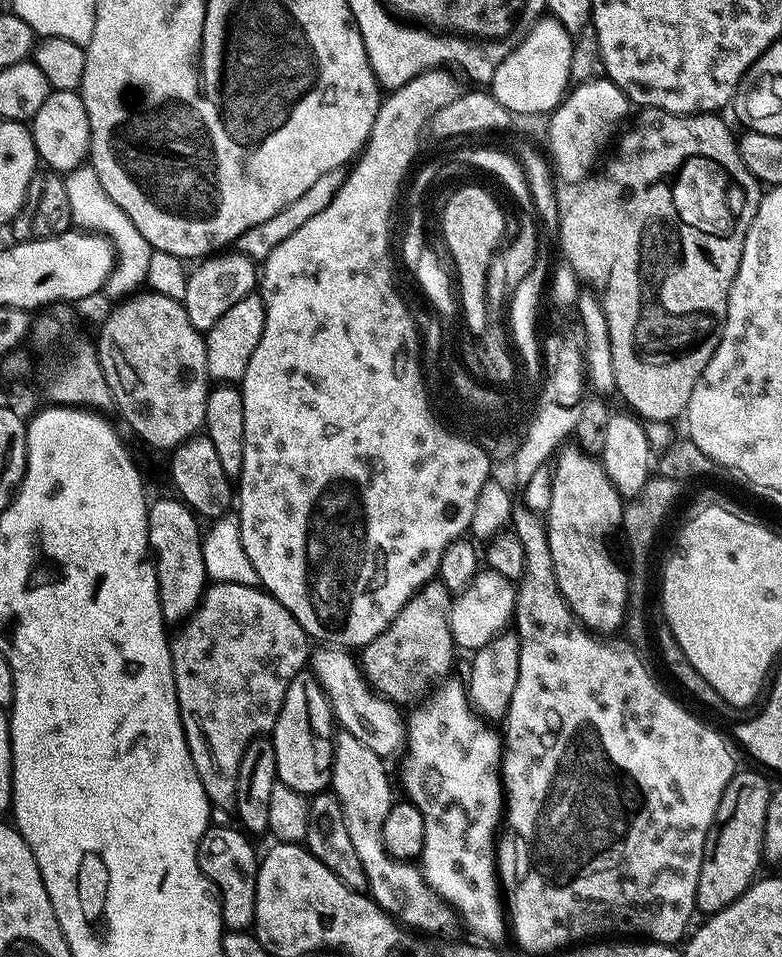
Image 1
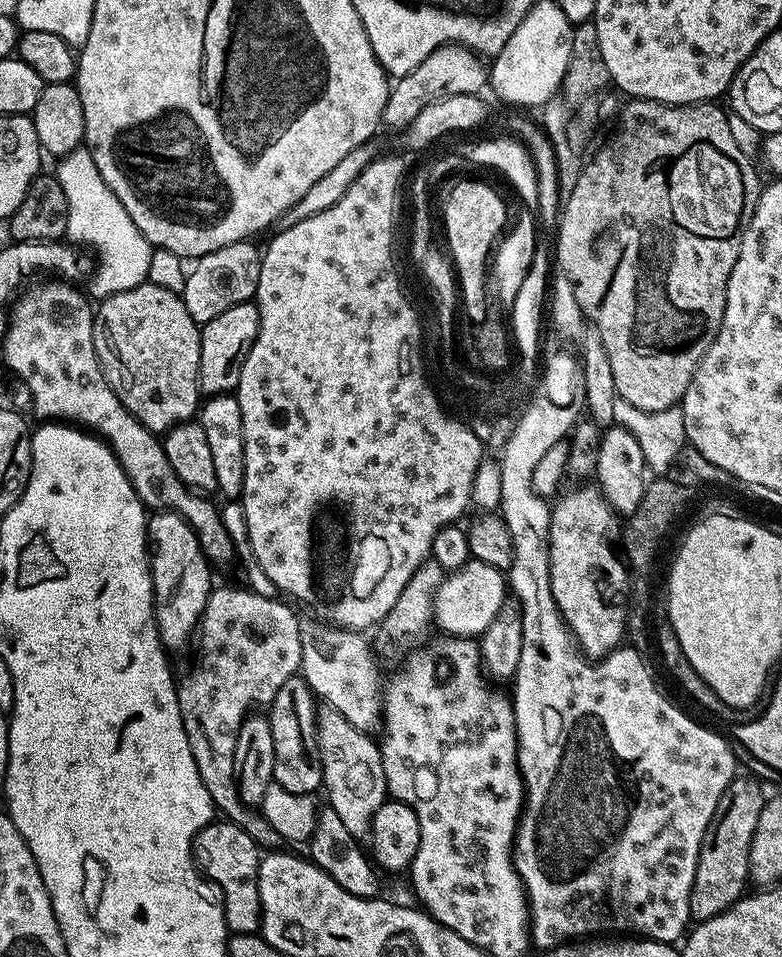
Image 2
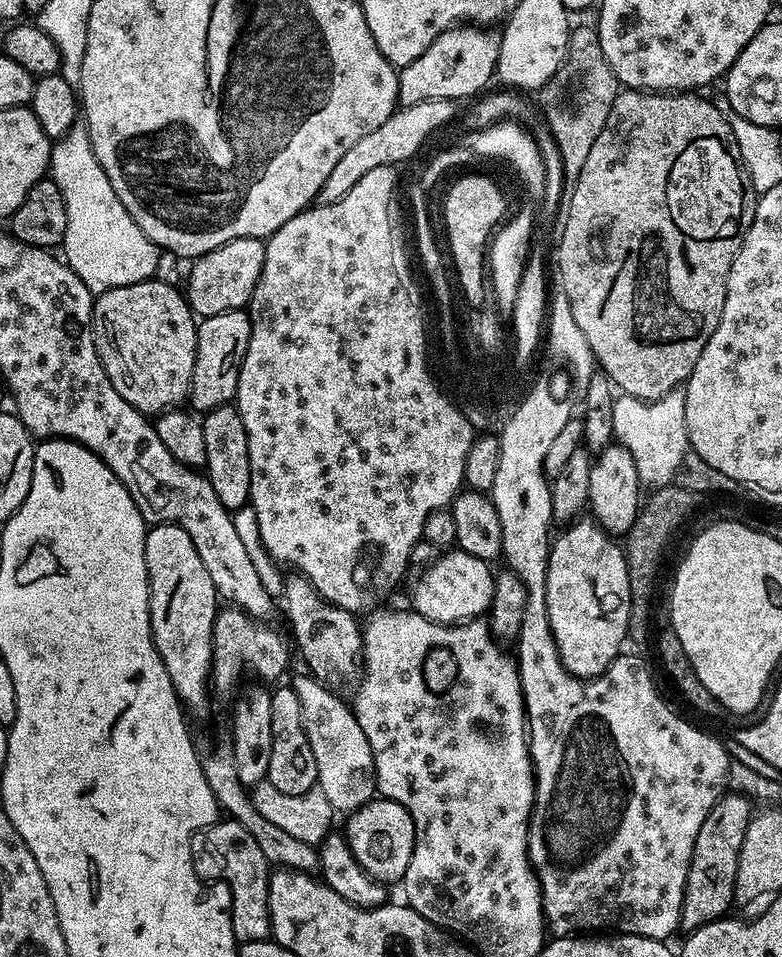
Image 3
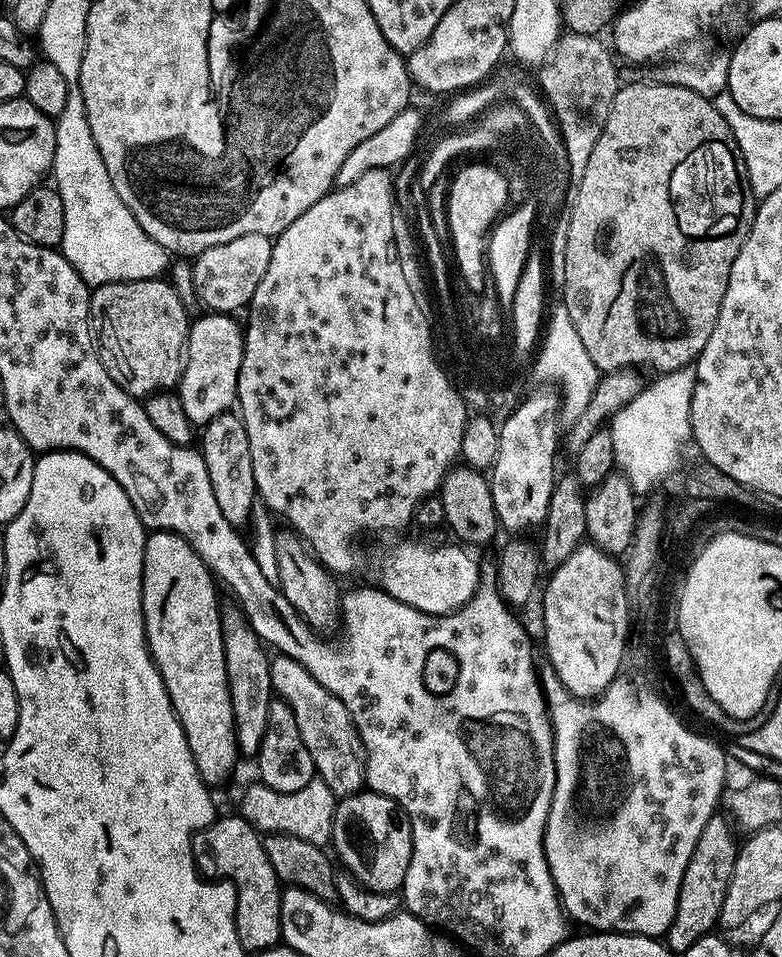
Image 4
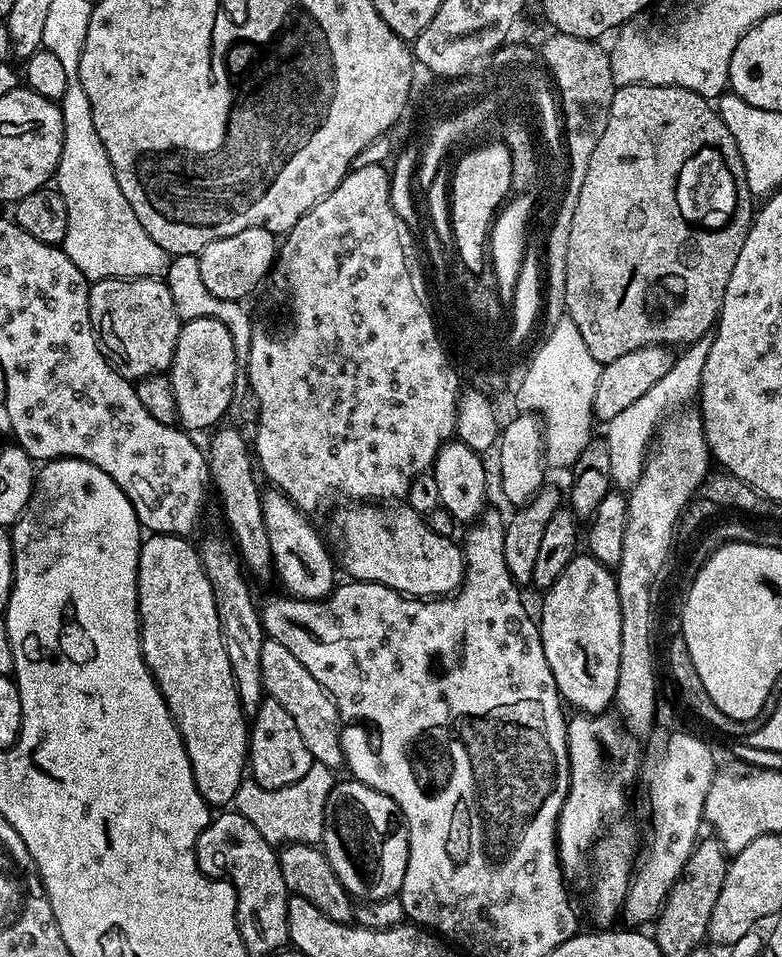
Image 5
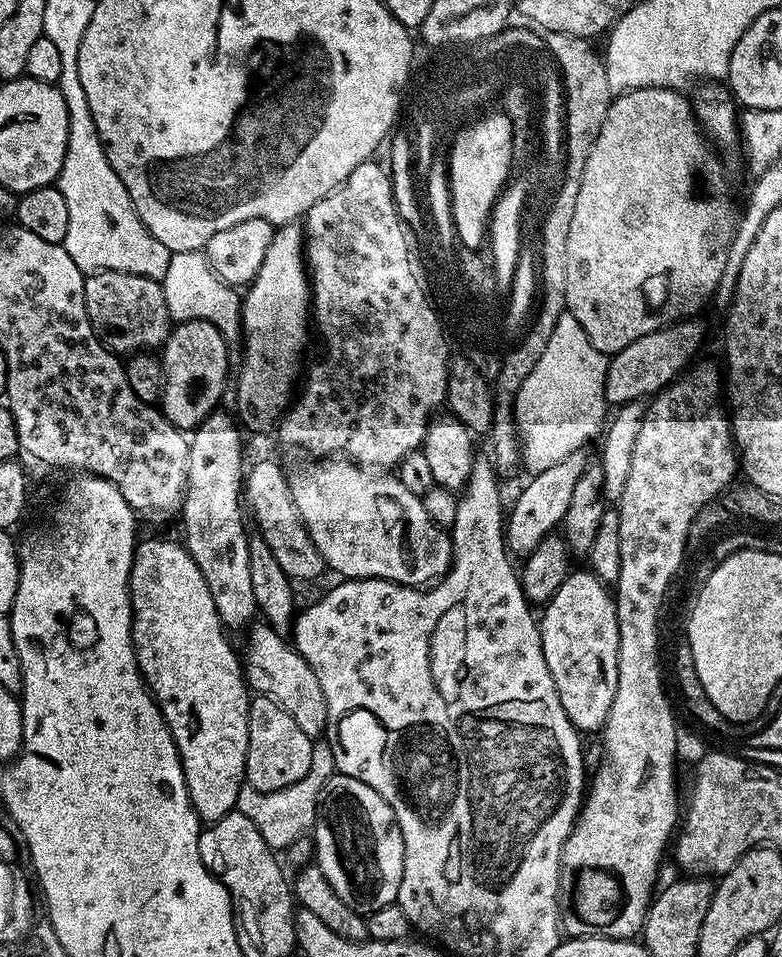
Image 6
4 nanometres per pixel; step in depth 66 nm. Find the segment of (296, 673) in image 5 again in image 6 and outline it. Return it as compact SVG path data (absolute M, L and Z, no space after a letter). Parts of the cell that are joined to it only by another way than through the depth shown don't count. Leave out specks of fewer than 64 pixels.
M256 622L247 629L248 653L242 656L244 679L251 691L258 696L270 698L270 702L278 702L294 722L313 738L325 735L324 728L329 727L326 698L322 694L322 686L318 686L318 678L314 670L297 654L295 647L285 637L280 636L269 624Z

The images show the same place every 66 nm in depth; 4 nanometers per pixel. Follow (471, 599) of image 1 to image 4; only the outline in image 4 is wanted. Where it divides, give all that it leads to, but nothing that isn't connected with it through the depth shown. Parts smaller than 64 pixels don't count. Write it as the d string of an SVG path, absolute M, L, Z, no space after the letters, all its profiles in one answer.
M404 540L385 554L380 564L379 587L398 602L414 606L414 610L422 610L426 614L444 616L447 612L456 612L470 602L482 575L482 568L476 565L475 558L468 552L471 551L452 542L423 544L420 540Z

